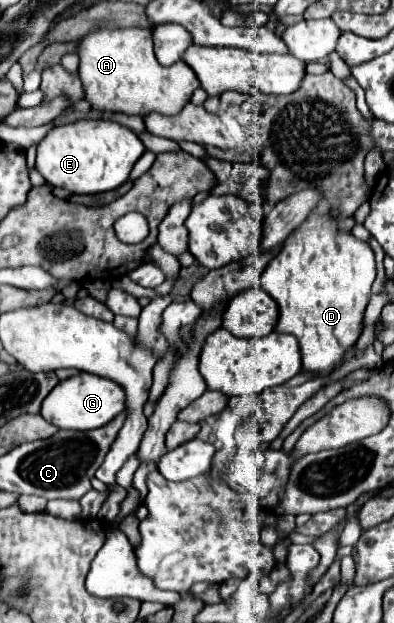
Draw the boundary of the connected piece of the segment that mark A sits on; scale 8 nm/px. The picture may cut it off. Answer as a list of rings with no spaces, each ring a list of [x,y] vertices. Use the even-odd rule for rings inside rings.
[[[144,28],[98,30],[98,32],[94,32],[94,34],[84,36],[84,38],[80,40],[80,68],[78,68],[78,72],[80,72],[80,78],[82,78],[82,82],[84,82],[84,100],[90,102],[92,110],[98,110],[98,112],[120,112],[120,114],[130,114],[130,116],[132,116],[132,114],[138,114],[138,116],[142,116],[142,118],[148,116],[148,114],[152,114],[152,112],[170,114],[170,116],[172,116],[172,114],[178,114],[178,112],[190,102],[194,90],[200,86],[196,74],[192,72],[190,66],[186,66],[186,62],[176,62],[176,64],[172,64],[172,66],[162,66],[162,64],[156,60],[156,56],[154,56],[154,46],[152,46],[152,32],[150,32],[150,30],[144,30]]]

